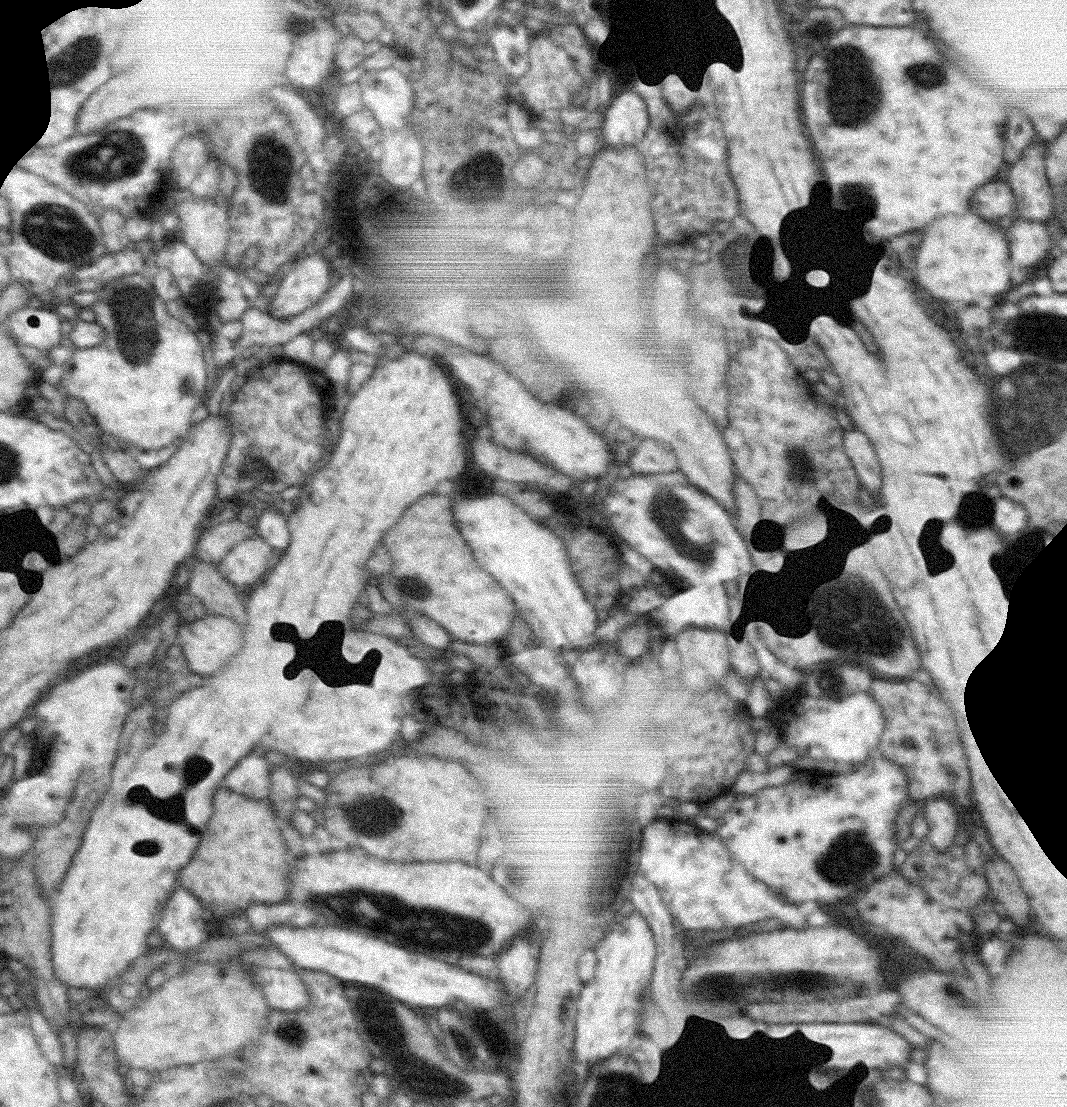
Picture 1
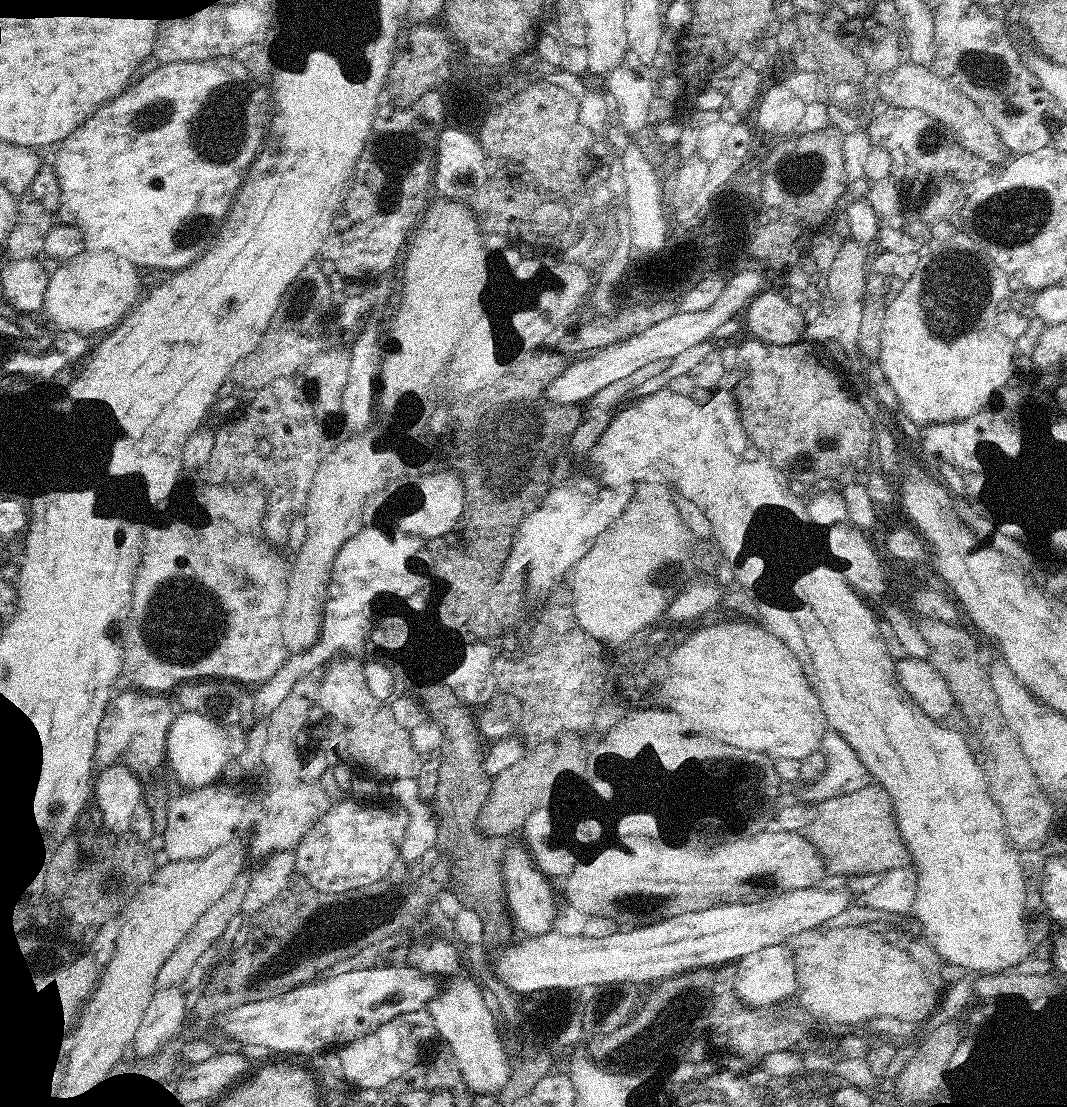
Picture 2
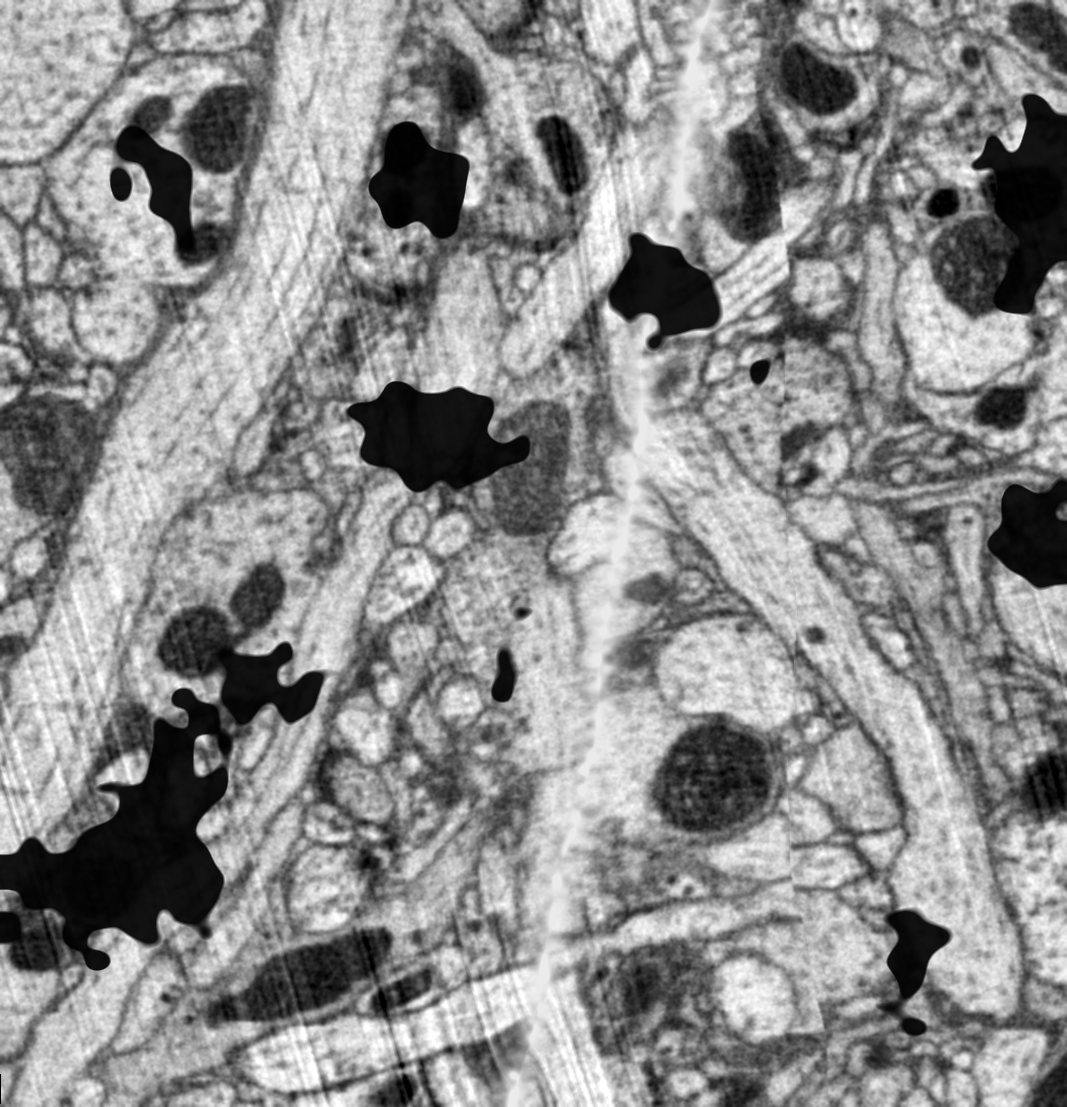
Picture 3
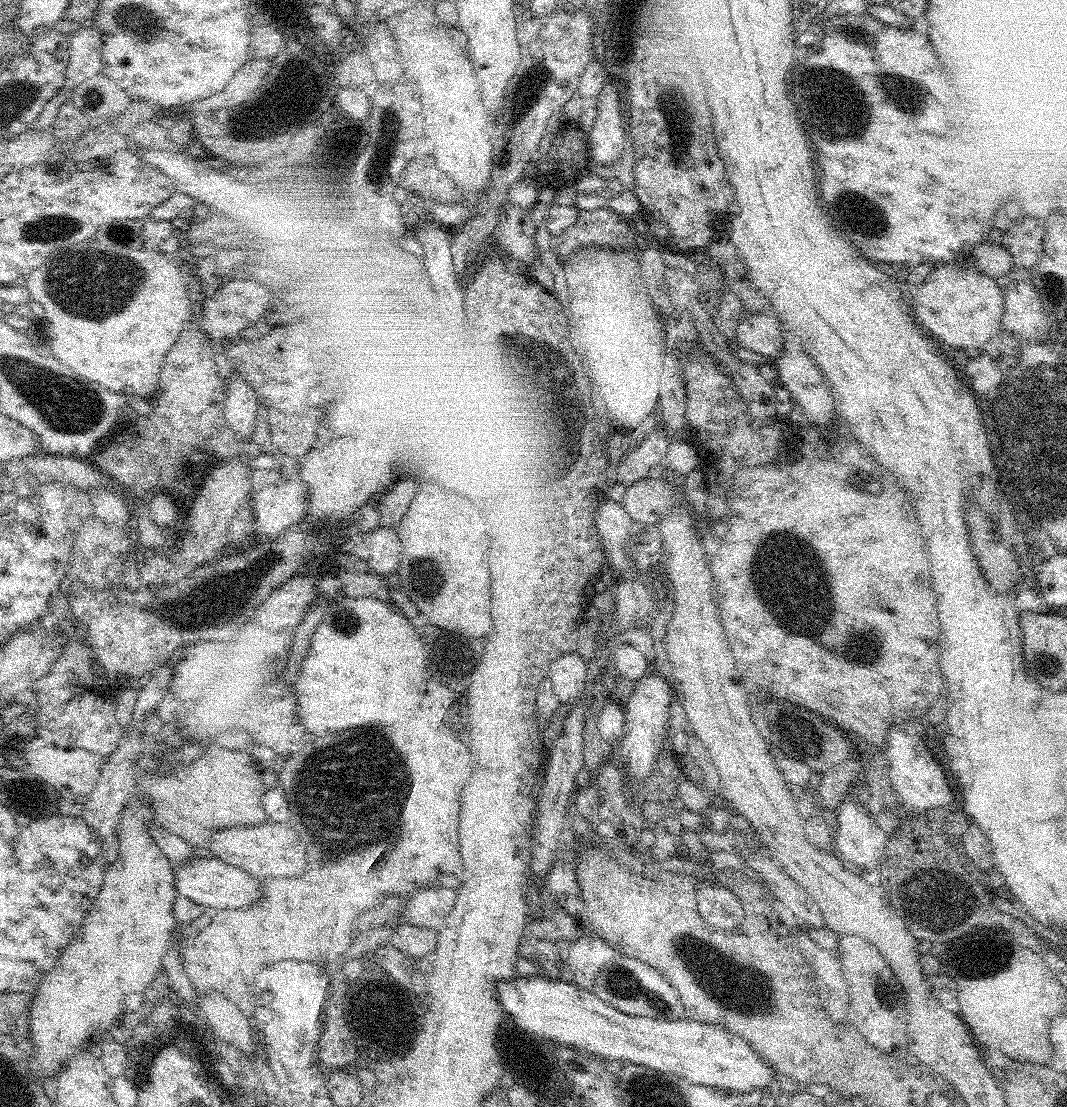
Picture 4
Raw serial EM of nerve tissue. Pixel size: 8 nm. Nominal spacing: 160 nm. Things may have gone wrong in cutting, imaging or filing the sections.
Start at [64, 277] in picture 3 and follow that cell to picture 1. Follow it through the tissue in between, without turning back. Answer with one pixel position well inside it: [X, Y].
[995, 200]

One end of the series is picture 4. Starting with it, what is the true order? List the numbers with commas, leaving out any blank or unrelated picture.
4, 3, 2, 1

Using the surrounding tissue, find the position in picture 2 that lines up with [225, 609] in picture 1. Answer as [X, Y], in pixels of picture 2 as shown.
[904, 640]

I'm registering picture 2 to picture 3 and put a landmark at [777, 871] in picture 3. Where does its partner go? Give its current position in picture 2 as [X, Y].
[795, 881]

